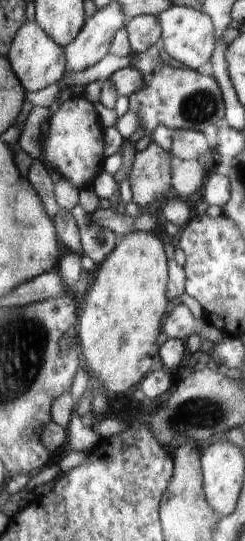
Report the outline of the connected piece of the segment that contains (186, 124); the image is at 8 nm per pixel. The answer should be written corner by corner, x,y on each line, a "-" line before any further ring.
159,44
142,53
131,52
131,66
142,76
142,87
128,96
129,107
125,115
115,124
123,137
130,137
137,128
152,139
153,131
159,124
171,130
205,130
223,118
221,90
212,75
197,74
197,70
174,69
159,57

